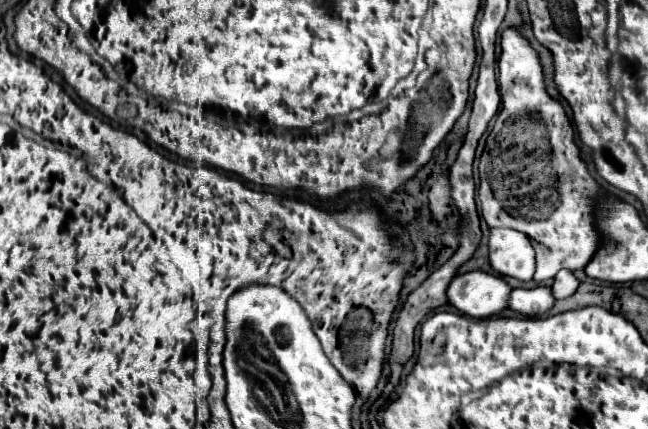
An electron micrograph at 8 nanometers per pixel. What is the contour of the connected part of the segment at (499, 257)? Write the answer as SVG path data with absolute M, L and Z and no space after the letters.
M490 228L488 260L494 272L514 276L518 280L532 280L534 276L534 248L526 234L512 228Z

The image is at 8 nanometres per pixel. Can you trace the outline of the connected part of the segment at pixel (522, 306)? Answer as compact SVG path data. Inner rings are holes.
M536 286L530 290L514 288L508 298L508 308L520 312L524 316L544 314L554 304L554 296L550 294L548 286Z

